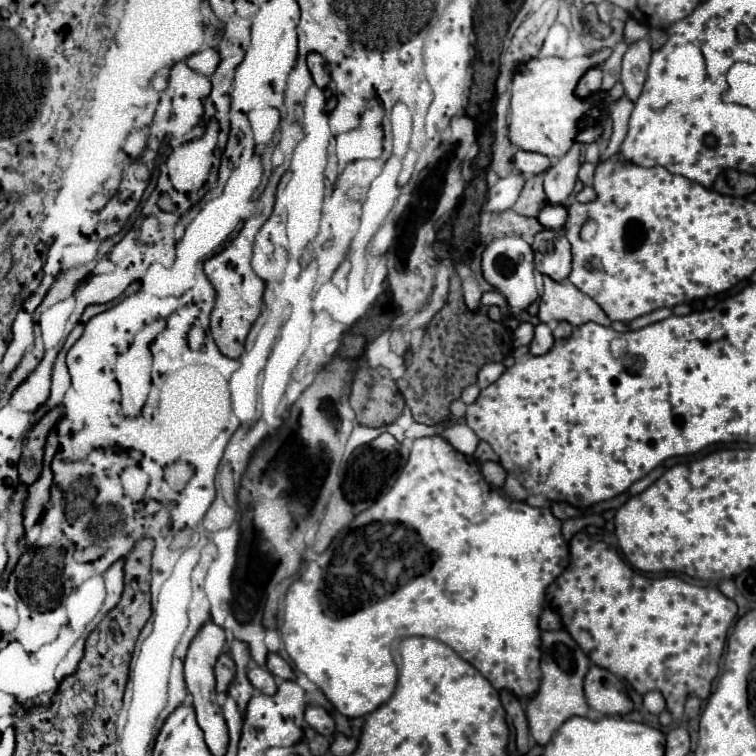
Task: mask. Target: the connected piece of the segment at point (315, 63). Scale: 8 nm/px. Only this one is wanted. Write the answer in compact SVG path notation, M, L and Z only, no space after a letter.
M316 53L308 55L308 69L310 69L310 73L312 73L314 83L316 83L320 89L324 89L324 87L328 85L328 81L330 81L330 71L328 71L326 61L322 59L322 55L316 55Z

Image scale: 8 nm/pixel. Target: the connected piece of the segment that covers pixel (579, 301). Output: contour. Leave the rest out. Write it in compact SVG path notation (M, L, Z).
M544 275L544 293L538 319L542 319L544 323L556 319L568 321L572 325L582 325L588 321L610 325L610 319L604 315L602 307L592 297L572 287L572 283L558 283L548 275Z

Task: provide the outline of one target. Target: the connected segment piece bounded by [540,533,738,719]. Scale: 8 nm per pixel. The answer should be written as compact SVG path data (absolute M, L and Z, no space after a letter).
M576 533L568 547L570 565L546 591L546 607L540 615L540 627L548 629L548 625L552 625L556 619L560 627L566 629L572 639L576 639L576 643L580 643L580 649L594 665L624 677L640 695L654 689L660 691L666 699L668 711L676 719L682 719L688 695L696 693L700 699L708 699L712 681L718 675L716 663L722 657L728 629L738 613L736 603L716 587L690 585L680 577L668 575L660 579L648 579L628 567L614 549L604 543L590 541L584 533Z

